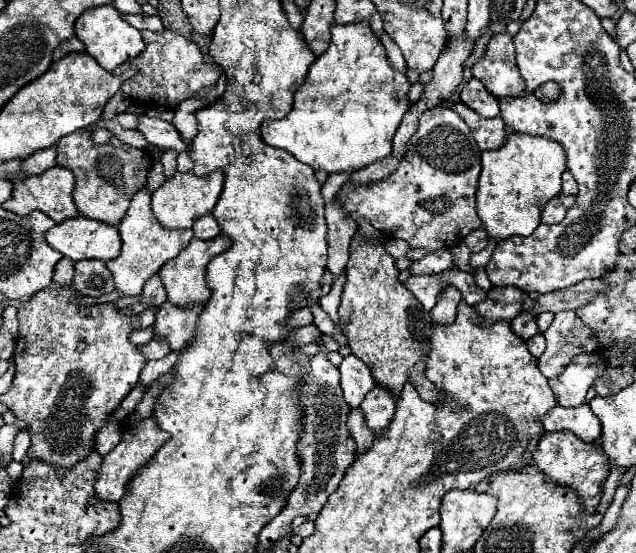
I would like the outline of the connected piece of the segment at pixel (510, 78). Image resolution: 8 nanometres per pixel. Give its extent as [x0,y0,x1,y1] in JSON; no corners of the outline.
[471,32,525,98]

